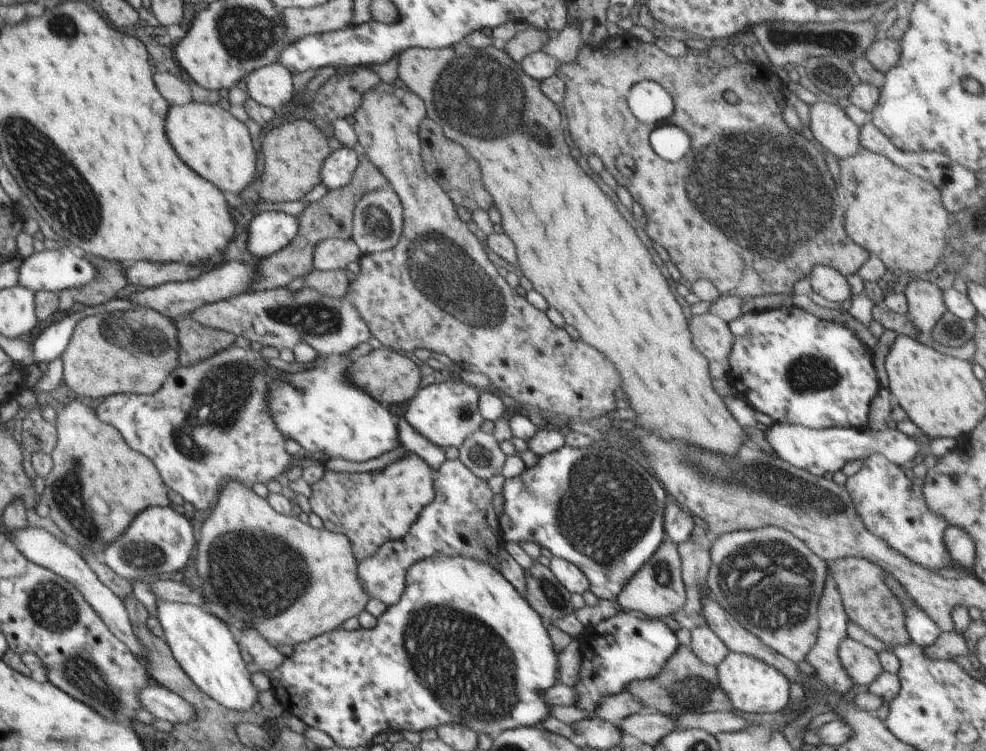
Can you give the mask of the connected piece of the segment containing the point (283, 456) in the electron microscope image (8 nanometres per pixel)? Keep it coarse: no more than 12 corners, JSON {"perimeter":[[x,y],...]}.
{"perimeter":[[232,345],[95,409],[196,510],[297,460]]}

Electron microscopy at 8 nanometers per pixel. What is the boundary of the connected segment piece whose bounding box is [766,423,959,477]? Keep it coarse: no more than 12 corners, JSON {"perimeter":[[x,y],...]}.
{"perimeter":[[774,423],[776,456],[815,477],[882,454],[903,467],[958,446],[900,430]]}

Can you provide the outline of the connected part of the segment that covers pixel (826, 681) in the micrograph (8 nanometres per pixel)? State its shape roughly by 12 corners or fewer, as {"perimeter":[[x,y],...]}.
{"perimeter":[[832,574],[818,602],[818,639],[805,660],[838,696],[854,682],[838,657],[849,619]]}

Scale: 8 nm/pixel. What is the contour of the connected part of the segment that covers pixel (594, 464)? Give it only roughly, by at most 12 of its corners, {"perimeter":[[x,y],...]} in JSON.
{"perimeter":[[614,448],[504,482],[503,542],[536,542],[616,602],[664,541],[658,479]]}

